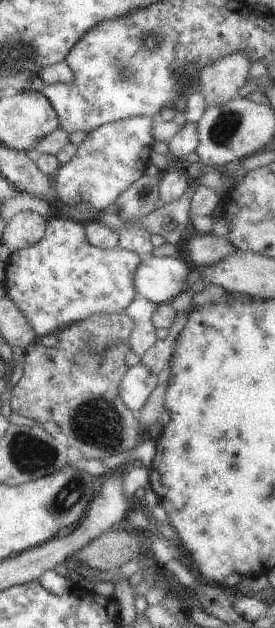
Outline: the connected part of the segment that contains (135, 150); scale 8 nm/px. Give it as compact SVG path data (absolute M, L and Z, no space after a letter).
M133 117L108 122L87 133L76 155L61 165L53 177L52 185L58 193L59 203L67 208L88 203L98 213L115 203L124 189L145 174L145 165L149 163L155 141L152 136L155 120L151 117Z

